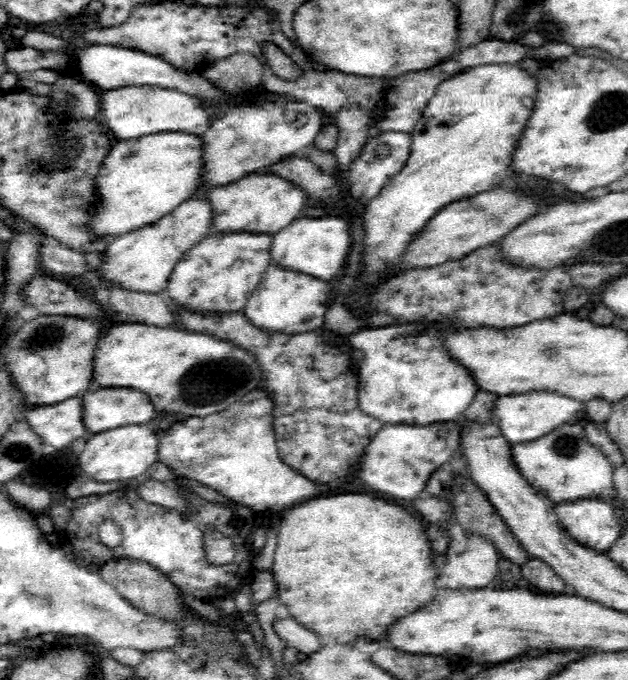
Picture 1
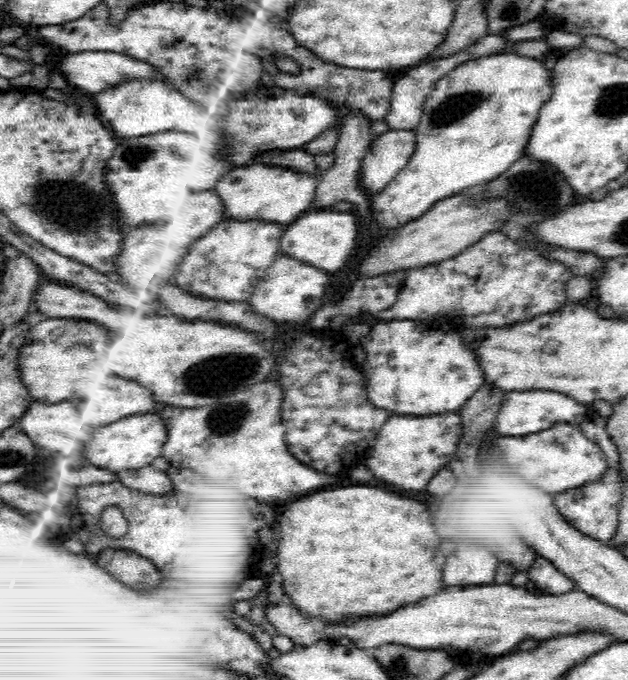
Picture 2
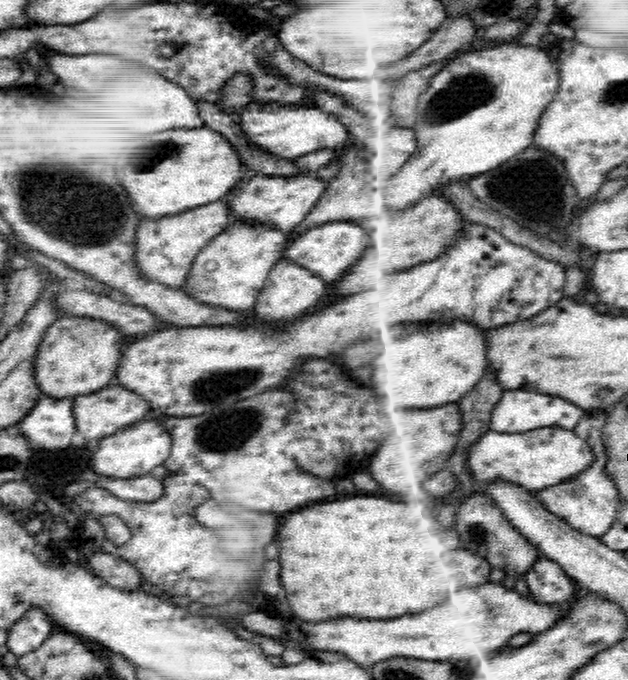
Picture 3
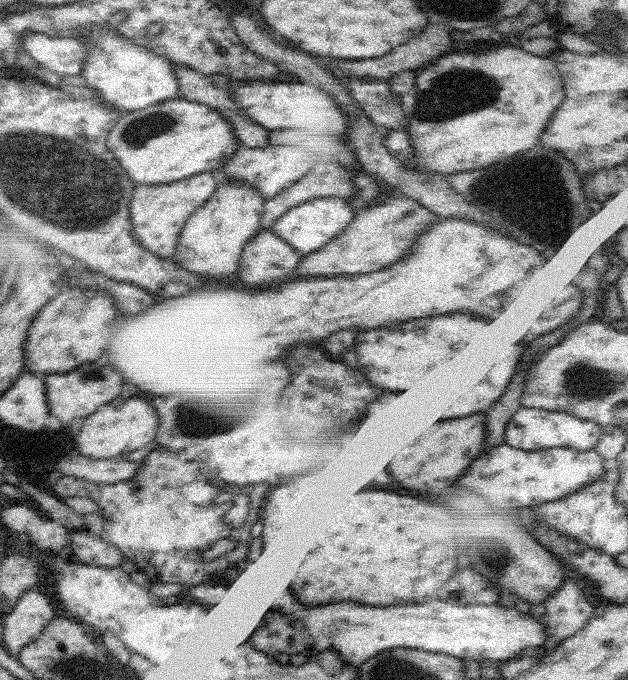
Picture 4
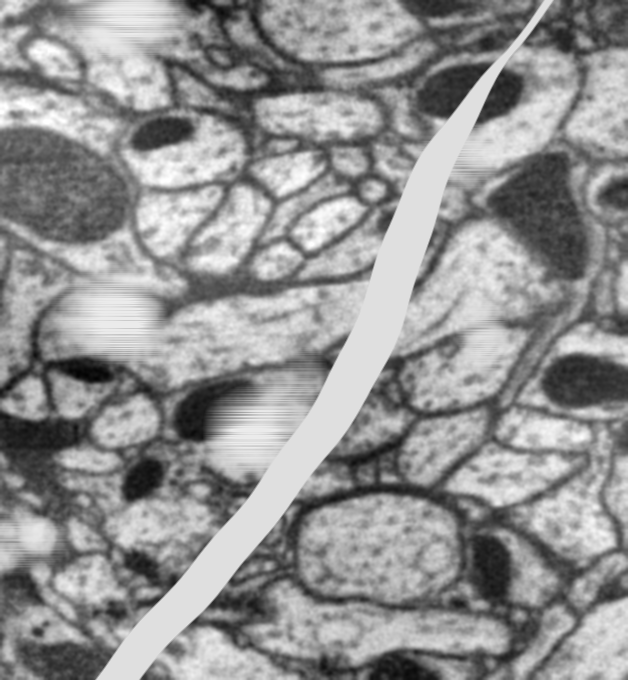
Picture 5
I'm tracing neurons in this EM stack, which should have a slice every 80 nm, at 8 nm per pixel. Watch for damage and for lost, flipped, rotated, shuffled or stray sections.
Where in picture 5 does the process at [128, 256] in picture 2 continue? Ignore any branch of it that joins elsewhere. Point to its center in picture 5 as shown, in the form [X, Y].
[166, 219]

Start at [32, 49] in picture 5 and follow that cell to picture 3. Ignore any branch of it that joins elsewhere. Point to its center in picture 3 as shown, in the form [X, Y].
[89, 73]

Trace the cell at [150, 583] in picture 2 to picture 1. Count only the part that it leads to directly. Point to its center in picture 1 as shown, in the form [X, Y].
[141, 583]

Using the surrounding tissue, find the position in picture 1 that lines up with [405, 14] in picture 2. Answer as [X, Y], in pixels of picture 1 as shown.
[403, 19]

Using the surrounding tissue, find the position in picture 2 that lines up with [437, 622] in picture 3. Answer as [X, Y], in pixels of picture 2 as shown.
[436, 610]

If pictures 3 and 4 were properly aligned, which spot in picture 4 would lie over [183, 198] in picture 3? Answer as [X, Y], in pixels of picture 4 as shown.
[167, 172]

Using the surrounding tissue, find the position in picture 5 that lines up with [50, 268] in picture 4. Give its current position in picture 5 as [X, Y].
[42, 273]

